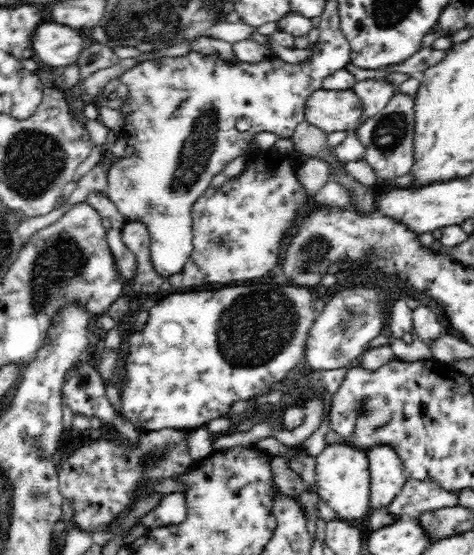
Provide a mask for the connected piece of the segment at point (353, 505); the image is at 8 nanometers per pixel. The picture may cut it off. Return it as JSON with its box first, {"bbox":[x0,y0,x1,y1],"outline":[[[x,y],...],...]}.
{"bbox":[314,442,371,522],"outline":[[[348,442],[326,445],[316,456],[315,472],[314,489],[339,520],[350,522],[352,518],[361,518],[371,508],[368,500],[371,490],[367,450]]]}

